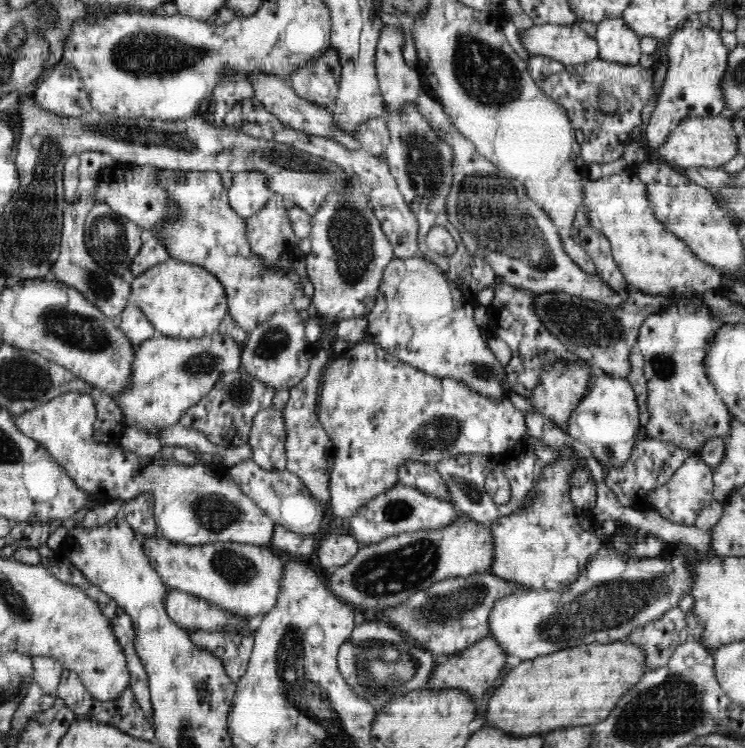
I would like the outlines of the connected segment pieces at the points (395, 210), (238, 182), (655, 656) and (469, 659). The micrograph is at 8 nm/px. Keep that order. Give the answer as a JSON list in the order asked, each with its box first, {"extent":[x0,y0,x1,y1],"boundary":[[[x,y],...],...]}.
[{"extent":[308,136,420,257],"boundary":[[[310,136],[308,140],[310,140],[308,152],[314,154],[313,158],[316,158],[316,156],[326,158],[328,154],[331,154],[330,163],[337,164],[342,170],[346,171],[348,174],[353,173],[356,178],[359,179],[359,187],[362,188],[366,194],[370,195],[370,199],[372,199],[372,203],[374,203],[374,213],[376,213],[382,229],[386,232],[386,237],[388,237],[388,240],[392,243],[392,248],[394,249],[393,257],[410,257],[420,254],[418,252],[419,246],[417,243],[417,220],[415,220],[413,212],[407,207],[406,201],[403,199],[402,193],[397,187],[396,179],[389,171],[389,166],[384,157],[372,156],[362,148],[351,151],[334,140],[328,142],[326,138],[318,138],[318,140],[320,140],[320,148],[316,148],[316,146],[318,146],[318,144],[316,144],[316,138]]]},{"extent":[227,172,271,219],"boundary":[[[238,172],[233,176],[231,187],[227,189],[229,205],[244,219],[260,212],[271,194],[266,176],[261,172]]]},{"extent":[627,606,690,670],"boundary":[[[679,606],[670,607],[658,620],[635,628],[627,642],[642,649],[647,670],[668,664],[677,646],[690,640],[686,614]]]},{"extent":[426,635,506,700],"boundary":[[[488,635],[466,650],[454,653],[446,662],[436,664],[432,670],[426,691],[442,690],[442,688],[457,688],[465,692],[472,700],[480,700],[480,696],[488,694],[488,690],[502,678],[506,654],[499,648],[493,636]]]}]

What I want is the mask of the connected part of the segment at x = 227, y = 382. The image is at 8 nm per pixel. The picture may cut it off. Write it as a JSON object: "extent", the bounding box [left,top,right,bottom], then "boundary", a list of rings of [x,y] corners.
{"extent":[180,366,276,448],"boundary":[[[240,366],[235,371],[222,373],[213,389],[196,404],[196,407],[189,409],[181,417],[180,424],[206,434],[206,438],[212,444],[236,448],[240,444],[248,443],[253,421],[260,412],[273,406],[272,398],[276,391],[270,384],[264,383],[256,375],[250,375],[246,368]]]}

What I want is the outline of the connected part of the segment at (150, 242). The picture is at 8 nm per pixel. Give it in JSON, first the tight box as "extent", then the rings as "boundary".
{"extent":[129,229,170,278],"boundary":[[[144,229],[141,233],[142,246],[129,266],[130,273],[132,273],[131,278],[141,276],[148,271],[148,268],[152,268],[152,266],[170,258],[165,246],[159,244],[157,234],[158,231],[154,231],[154,229]]]}

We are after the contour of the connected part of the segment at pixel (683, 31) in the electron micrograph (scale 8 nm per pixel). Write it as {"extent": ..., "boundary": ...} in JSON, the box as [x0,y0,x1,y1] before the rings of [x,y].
{"extent":[642,19,729,150],"boundary":[[[698,19],[686,20],[674,34],[671,34],[667,56],[668,74],[662,86],[663,90],[642,134],[647,147],[653,150],[658,149],[674,128],[690,116],[718,117],[726,108],[726,100],[722,95],[722,82],[728,68],[729,51],[719,32],[707,27]]]}

